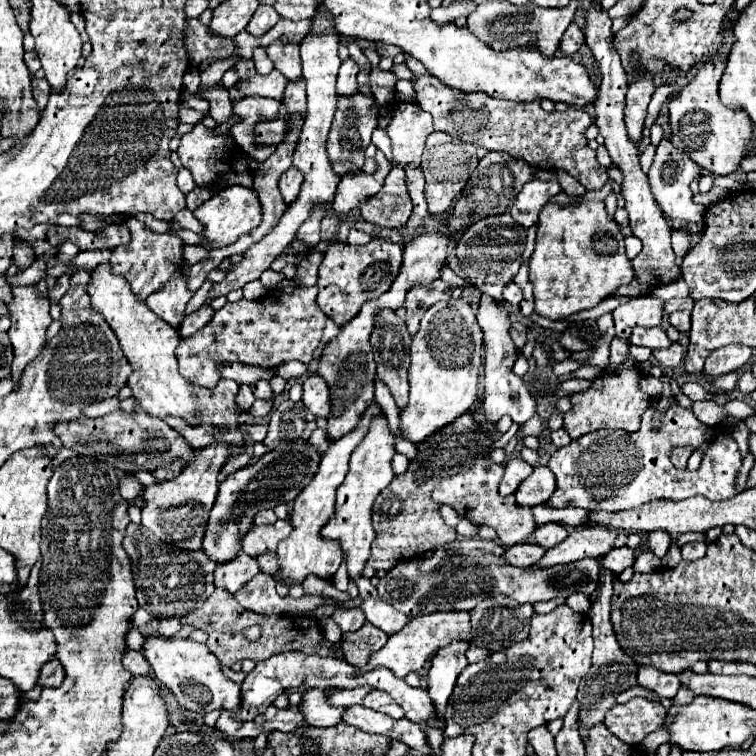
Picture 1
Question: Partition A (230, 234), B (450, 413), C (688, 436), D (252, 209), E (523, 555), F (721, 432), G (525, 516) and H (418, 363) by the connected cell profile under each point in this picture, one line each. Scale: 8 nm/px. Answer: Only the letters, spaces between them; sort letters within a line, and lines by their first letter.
A D
B H
C F
E
G

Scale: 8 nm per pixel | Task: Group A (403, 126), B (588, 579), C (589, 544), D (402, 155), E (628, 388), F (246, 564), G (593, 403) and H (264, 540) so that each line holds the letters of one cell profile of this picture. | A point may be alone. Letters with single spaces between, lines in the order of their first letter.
A D
B
C
E G
F
H

